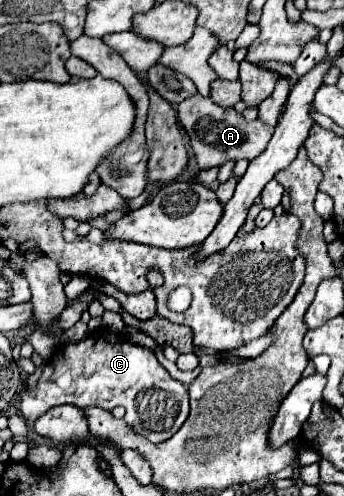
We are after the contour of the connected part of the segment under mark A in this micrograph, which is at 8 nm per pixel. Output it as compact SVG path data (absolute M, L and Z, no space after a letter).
M194 95L178 105L178 121L190 137L190 147L194 151L198 167L204 171L222 167L226 161L252 161L262 153L262 149L266 149L270 133L274 133L274 127L266 125L264 121L246 121L236 109L222 109L202 95Z

